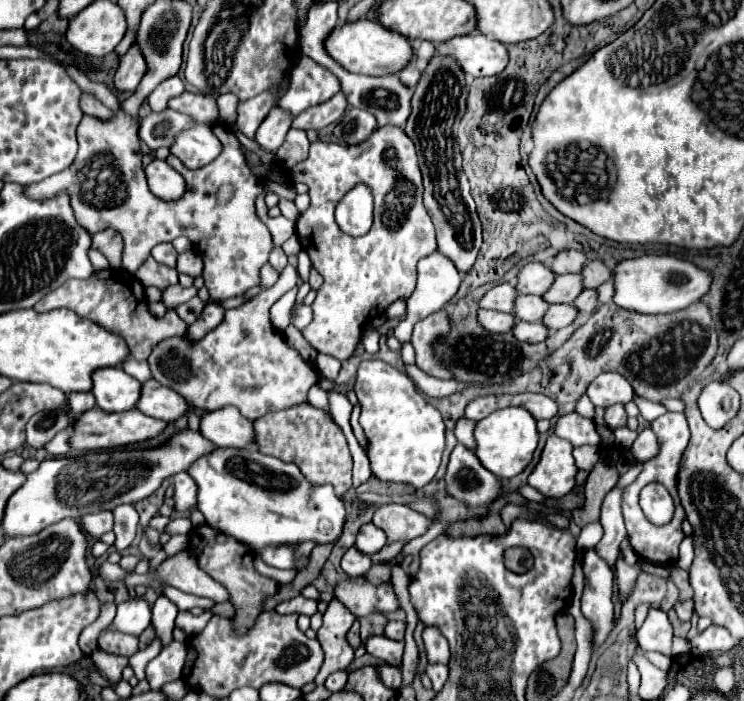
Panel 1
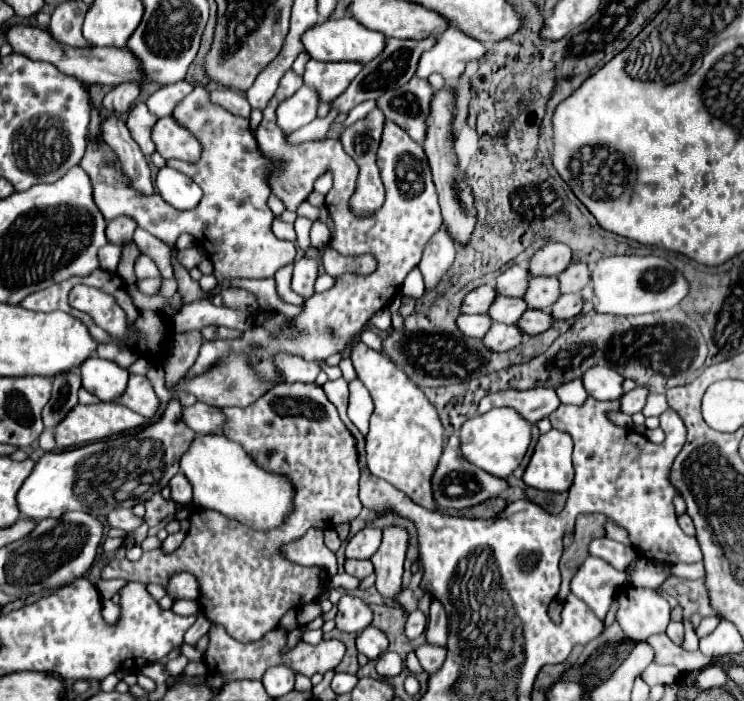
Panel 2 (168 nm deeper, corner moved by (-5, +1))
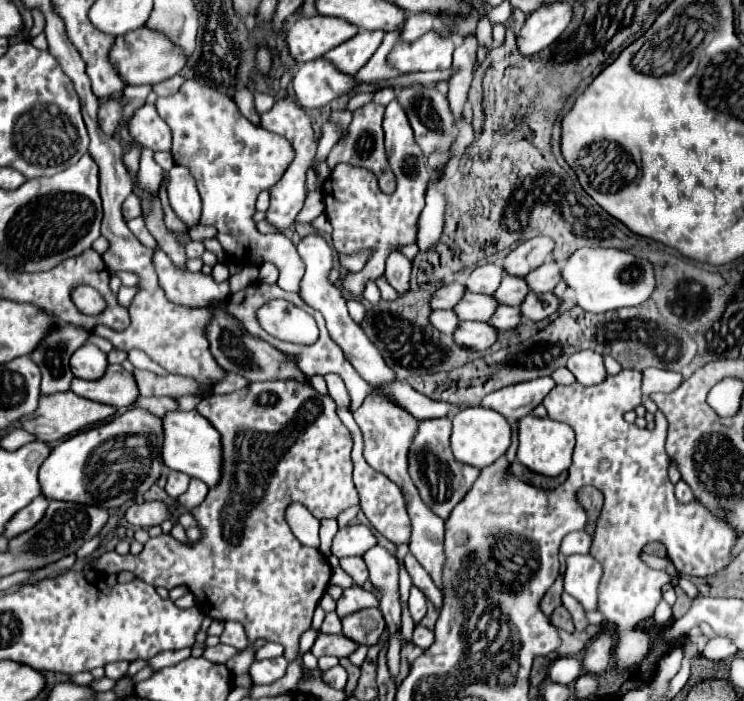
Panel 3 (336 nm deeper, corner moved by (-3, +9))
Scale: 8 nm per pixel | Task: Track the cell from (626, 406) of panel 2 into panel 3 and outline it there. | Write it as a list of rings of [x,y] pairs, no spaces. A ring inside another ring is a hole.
[[[648,367],[644,371],[644,379],[642,379],[642,393],[650,395],[650,393],[670,393],[674,391],[680,383],[682,383],[684,375],[676,373],[676,371],[666,371],[666,369],[654,369]]]

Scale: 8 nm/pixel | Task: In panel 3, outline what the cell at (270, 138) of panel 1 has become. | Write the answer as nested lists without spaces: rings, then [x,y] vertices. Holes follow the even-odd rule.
[[[324,57],[300,65],[292,81],[298,103],[308,109],[324,107],[334,97],[348,95],[358,85],[360,81],[352,75],[342,75],[342,71],[338,71],[338,67],[328,63]]]

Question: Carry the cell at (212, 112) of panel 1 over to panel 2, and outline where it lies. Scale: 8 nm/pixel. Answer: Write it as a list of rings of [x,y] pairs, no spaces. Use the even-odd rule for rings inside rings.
[[[216,89],[210,91],[210,99],[212,103],[224,107],[226,111],[234,113],[234,115],[242,115],[242,117],[250,117],[250,105],[244,99],[244,95],[232,91],[232,89]]]

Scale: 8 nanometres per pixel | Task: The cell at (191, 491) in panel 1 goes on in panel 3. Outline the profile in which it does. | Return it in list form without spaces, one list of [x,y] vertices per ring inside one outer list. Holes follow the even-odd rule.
[[[170,471],[168,483],[166,483],[166,493],[176,499],[176,497],[180,497],[188,489],[188,483],[190,483],[188,475],[182,475],[178,471]]]

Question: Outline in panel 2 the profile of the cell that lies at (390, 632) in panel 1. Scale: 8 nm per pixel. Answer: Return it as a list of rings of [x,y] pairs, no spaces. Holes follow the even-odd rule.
[[[412,611],[406,619],[406,625],[404,625],[404,635],[408,639],[416,639],[418,635],[424,633],[424,627],[426,627],[426,617],[422,611]]]

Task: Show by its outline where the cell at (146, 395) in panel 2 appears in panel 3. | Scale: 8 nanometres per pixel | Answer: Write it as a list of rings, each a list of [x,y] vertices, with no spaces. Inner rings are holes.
[[[108,365],[106,375],[102,375],[102,379],[84,381],[74,377],[70,391],[90,401],[112,405],[118,411],[128,409],[130,403],[134,403],[138,397],[138,387],[134,383],[134,377],[128,371],[124,371],[120,365]]]

